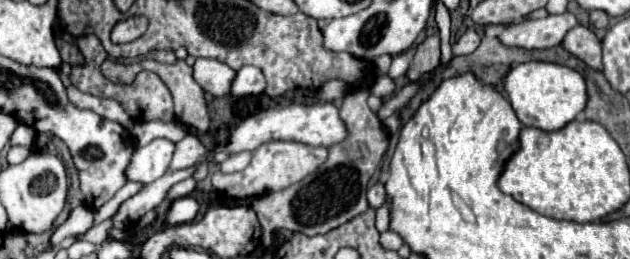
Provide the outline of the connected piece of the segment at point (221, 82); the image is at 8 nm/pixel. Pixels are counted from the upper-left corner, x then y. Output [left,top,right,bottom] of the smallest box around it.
[194,58,236,96]

